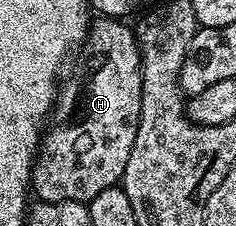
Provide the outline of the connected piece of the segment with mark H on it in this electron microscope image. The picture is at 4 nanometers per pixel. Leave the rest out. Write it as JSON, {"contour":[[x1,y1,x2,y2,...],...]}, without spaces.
{"contour":[[95,19,80,48,82,61,71,70,67,80,65,77,61,81,52,115,40,136,38,155,34,158,34,169,30,175,33,195,38,196,43,204,76,202,89,205,100,190,115,187,122,179,124,166,128,166,128,154,132,154,132,142,136,142,140,122,142,55,135,29,124,23,121,19]]}

